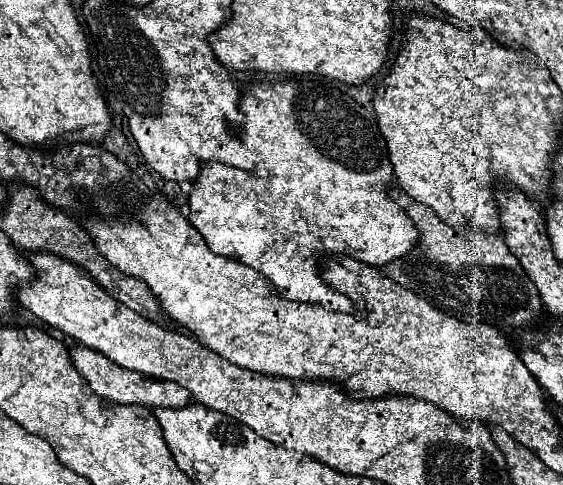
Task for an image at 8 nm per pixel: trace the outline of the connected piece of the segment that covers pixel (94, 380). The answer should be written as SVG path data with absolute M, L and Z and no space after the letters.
M75 345L75 347L69 349L69 357L71 357L77 373L83 375L83 379L87 379L87 383L93 387L93 391L101 397L115 401L115 403L121 403L121 405L139 403L139 405L145 405L145 407L185 407L191 401L189 391L183 389L181 385L177 385L173 381L153 379L153 377L147 377L143 373L119 367L117 363L113 363L105 355L97 353L95 349Z

